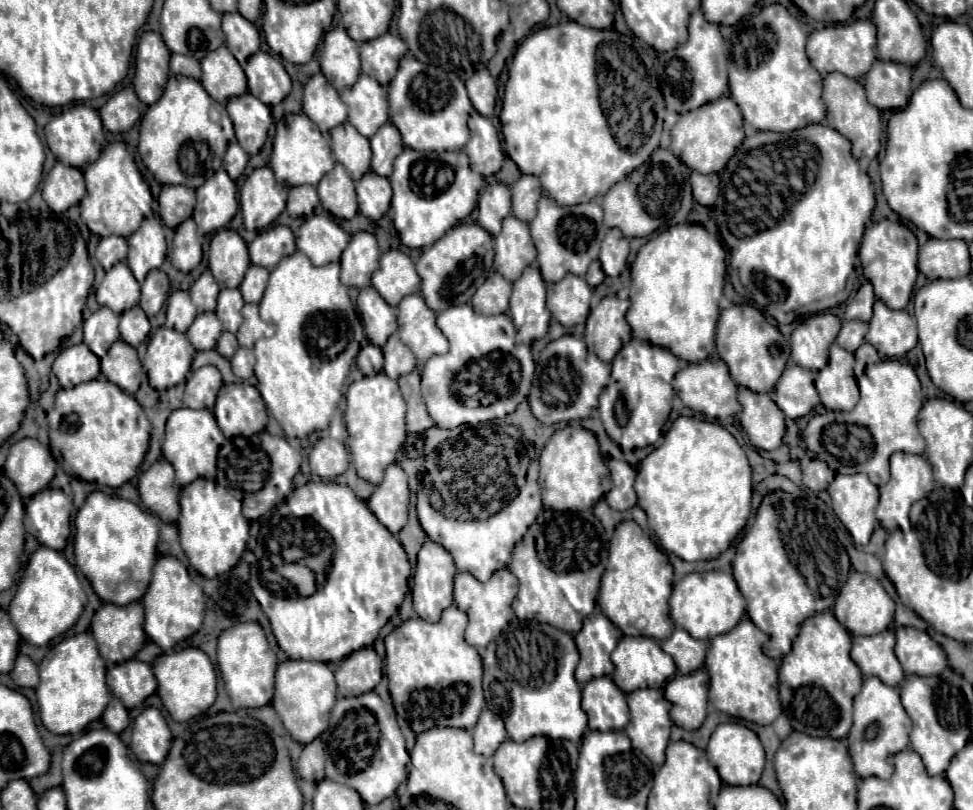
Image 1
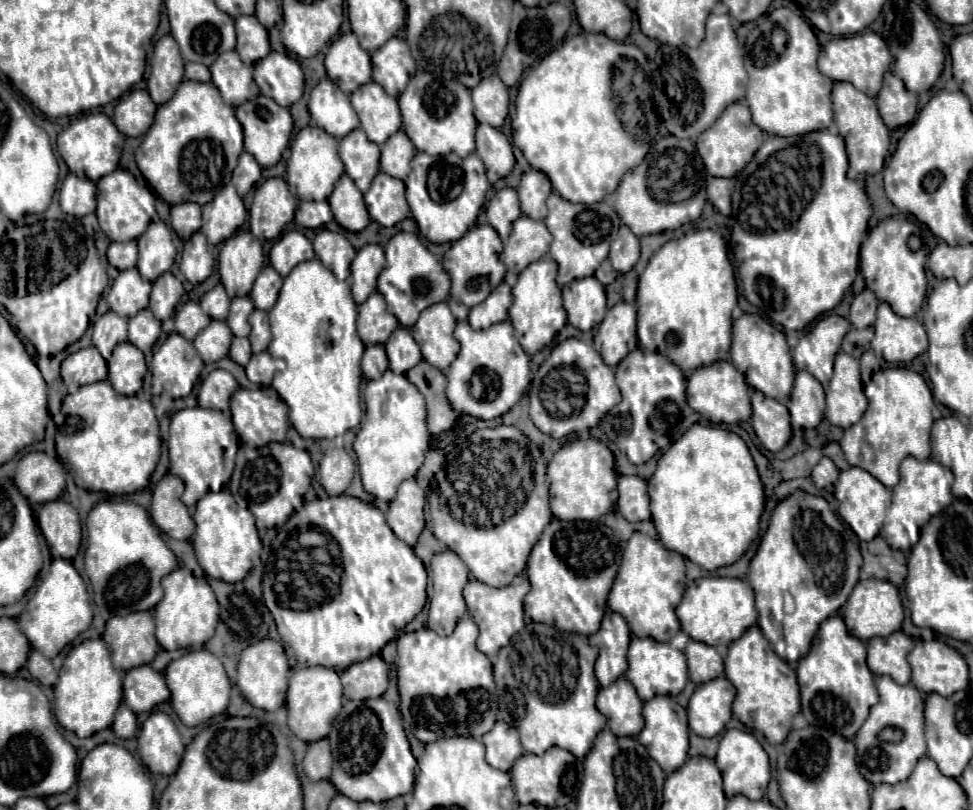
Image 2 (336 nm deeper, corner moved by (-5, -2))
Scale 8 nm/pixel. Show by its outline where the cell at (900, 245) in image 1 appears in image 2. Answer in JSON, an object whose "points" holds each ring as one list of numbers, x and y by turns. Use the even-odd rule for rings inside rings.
{"points":[[888,217,868,233,859,253,859,269,866,287,874,291,874,295,880,301,890,303,890,307,894,307,894,313,902,317,914,317,914,313,922,307,926,297,924,265,926,265,928,251,926,249,912,251,908,247,908,237,914,235,916,231,918,227,912,221]]}

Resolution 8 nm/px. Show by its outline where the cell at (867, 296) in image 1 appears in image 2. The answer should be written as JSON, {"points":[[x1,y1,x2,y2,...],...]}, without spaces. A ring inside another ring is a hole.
{"points":[[864,289,860,295,854,297,848,321,854,327,872,327,876,319,876,307,878,307,876,295,870,289]]}

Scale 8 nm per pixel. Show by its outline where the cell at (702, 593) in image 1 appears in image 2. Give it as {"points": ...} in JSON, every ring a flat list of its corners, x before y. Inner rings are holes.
{"points":[[702,577,692,581,680,605,676,607,676,615,682,623,684,633,688,633,694,641,702,641,712,647,732,643,758,619,758,611,754,607,754,591,750,591,750,583,726,577]]}

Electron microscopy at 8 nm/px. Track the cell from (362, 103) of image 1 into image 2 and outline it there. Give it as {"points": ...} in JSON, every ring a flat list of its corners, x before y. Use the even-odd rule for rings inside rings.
{"points":[[370,81,352,93,352,107,360,117,360,125,368,139,382,145,394,131,402,127,396,97,386,95,378,83]]}

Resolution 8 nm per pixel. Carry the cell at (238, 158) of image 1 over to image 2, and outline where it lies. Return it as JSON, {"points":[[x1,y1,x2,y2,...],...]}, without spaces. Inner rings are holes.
{"points":[[244,151,238,159,238,167,234,169,234,175,232,175,232,183,238,191,238,195,244,197,260,177,262,177,262,167,256,163,256,159,250,153]]}

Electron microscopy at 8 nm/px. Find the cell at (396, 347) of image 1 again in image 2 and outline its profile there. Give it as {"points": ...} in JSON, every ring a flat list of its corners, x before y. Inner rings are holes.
{"points":[[398,327,398,331,394,331,394,335,390,335,390,339,386,341,384,347,386,347,388,361,390,361,390,371,394,371,394,373,404,375,406,371,410,371,410,367,414,367,422,361,418,343,410,335,410,331,404,327]]}

